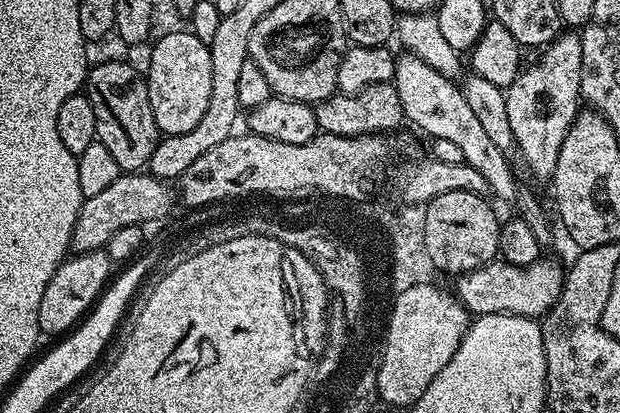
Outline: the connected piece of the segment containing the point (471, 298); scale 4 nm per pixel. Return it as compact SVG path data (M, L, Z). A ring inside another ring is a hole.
M540 257L526 267L517 267L511 263L495 261L486 263L480 269L457 276L456 294L458 300L466 306L471 316L479 315L523 315L529 319L538 319L554 306L562 292L564 267L554 259Z

